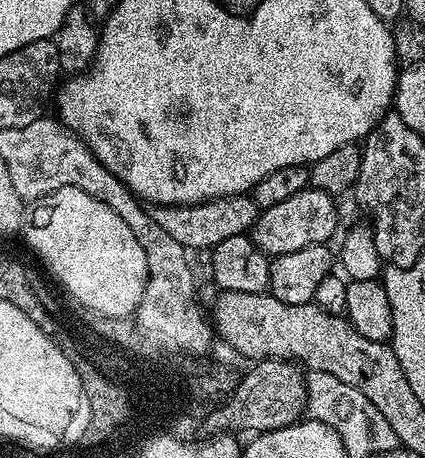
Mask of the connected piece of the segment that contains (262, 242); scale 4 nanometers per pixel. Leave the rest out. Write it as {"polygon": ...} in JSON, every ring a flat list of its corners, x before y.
{"polygon":[[310,186,299,190,299,194,278,202,275,206,260,209,251,229,251,239,270,258,303,250,303,246,329,244,337,232,337,204,334,197,318,188]]}

